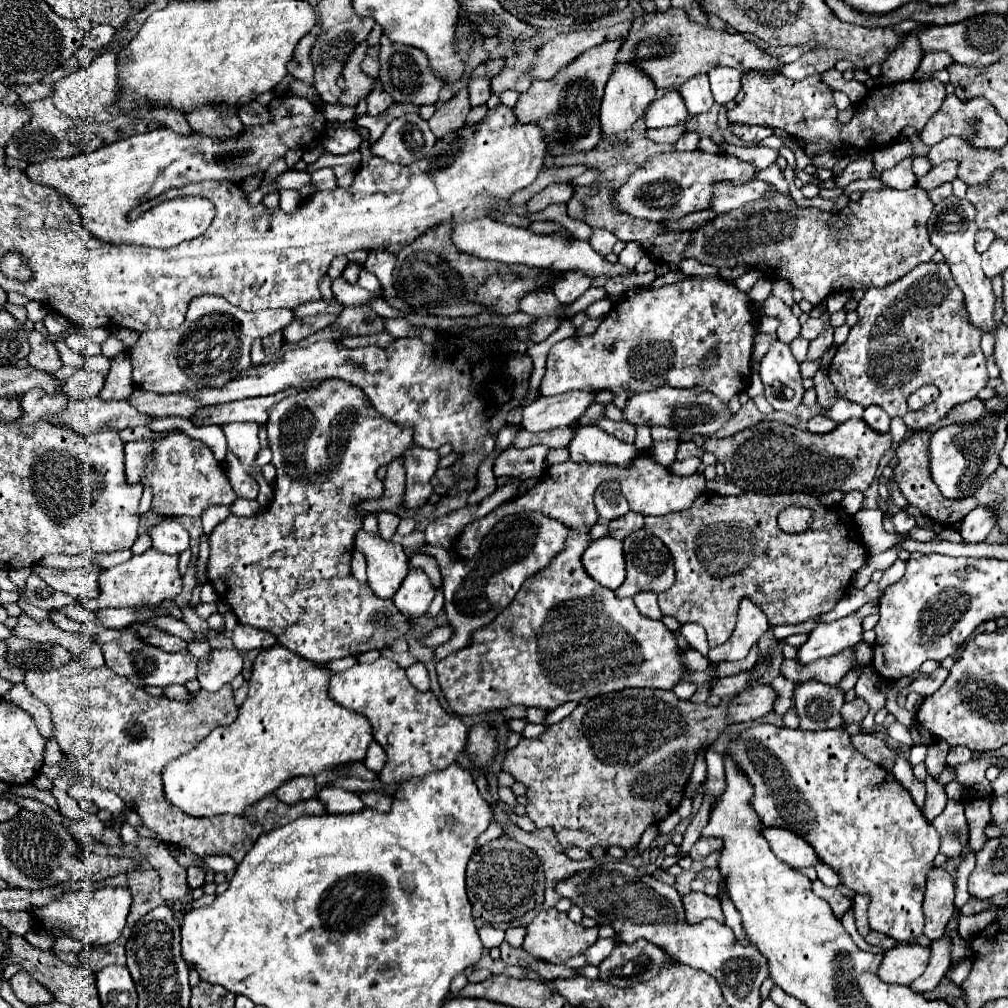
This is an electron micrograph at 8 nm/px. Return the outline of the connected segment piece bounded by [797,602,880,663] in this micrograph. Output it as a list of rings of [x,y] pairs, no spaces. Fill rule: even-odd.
[[[879,602],[876,604],[867,603],[843,619],[837,619],[833,623],[819,623],[819,627],[799,647],[797,659],[801,663],[813,663],[817,659],[837,655],[843,649],[855,647],[863,639],[863,629],[861,629],[863,617],[879,612]]]

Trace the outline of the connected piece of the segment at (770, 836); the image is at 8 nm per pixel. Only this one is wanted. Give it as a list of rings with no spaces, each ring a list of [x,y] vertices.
[[[765,827],[763,835],[767,843],[771,845],[771,851],[789,867],[805,869],[805,867],[815,867],[819,863],[815,851],[811,851],[811,845],[799,839],[795,833],[787,829],[767,829]]]

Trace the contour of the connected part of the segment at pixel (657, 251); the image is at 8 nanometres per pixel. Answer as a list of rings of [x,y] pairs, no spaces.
[[[591,183],[587,187],[575,187],[571,201],[567,203],[567,215],[571,219],[583,219],[593,229],[607,229],[617,235],[619,241],[637,241],[645,247],[649,255],[659,261],[677,263],[679,259],[695,257],[699,263],[715,265],[715,267],[737,267],[747,265],[757,269],[757,265],[765,265],[767,273],[773,279],[785,279],[795,289],[801,289],[803,299],[811,305],[819,305],[823,299],[837,293],[837,291],[855,291],[855,289],[871,289],[871,287],[885,287],[913,267],[927,263],[935,255],[935,247],[927,239],[927,219],[931,217],[933,203],[927,199],[927,193],[913,185],[911,189],[897,191],[897,189],[883,189],[883,191],[867,191],[859,201],[849,201],[839,211],[823,211],[815,207],[799,207],[789,193],[779,193],[773,189],[769,195],[759,197],[755,203],[747,203],[735,211],[721,213],[715,219],[703,223],[699,229],[691,231],[667,231],[663,221],[647,221],[637,219],[625,213],[615,211],[613,195],[617,193],[611,185],[597,185]]]

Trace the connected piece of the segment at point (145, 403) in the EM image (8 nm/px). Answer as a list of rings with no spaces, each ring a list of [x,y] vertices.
[[[135,389],[133,395],[129,397],[129,403],[133,407],[137,407],[137,411],[147,413],[147,415],[157,415],[157,417],[169,417],[169,415],[177,415],[177,417],[187,417],[191,415],[191,411],[203,407],[197,401],[183,397],[183,395],[157,395],[157,393],[149,393],[143,389]]]

